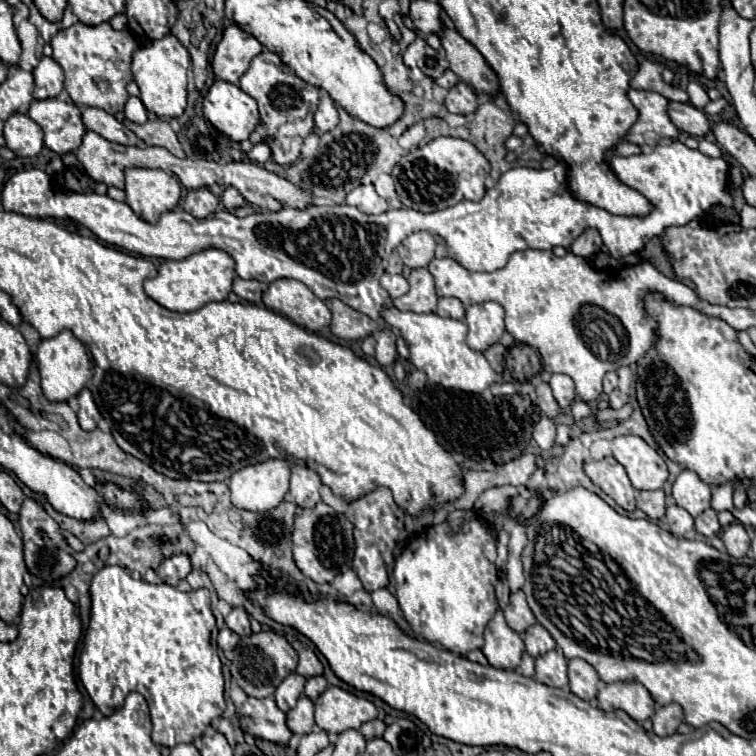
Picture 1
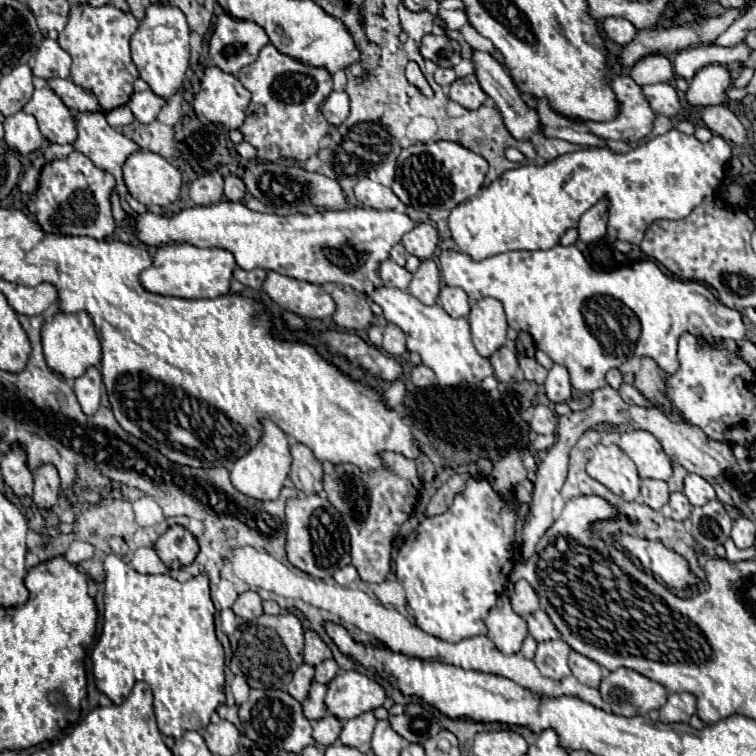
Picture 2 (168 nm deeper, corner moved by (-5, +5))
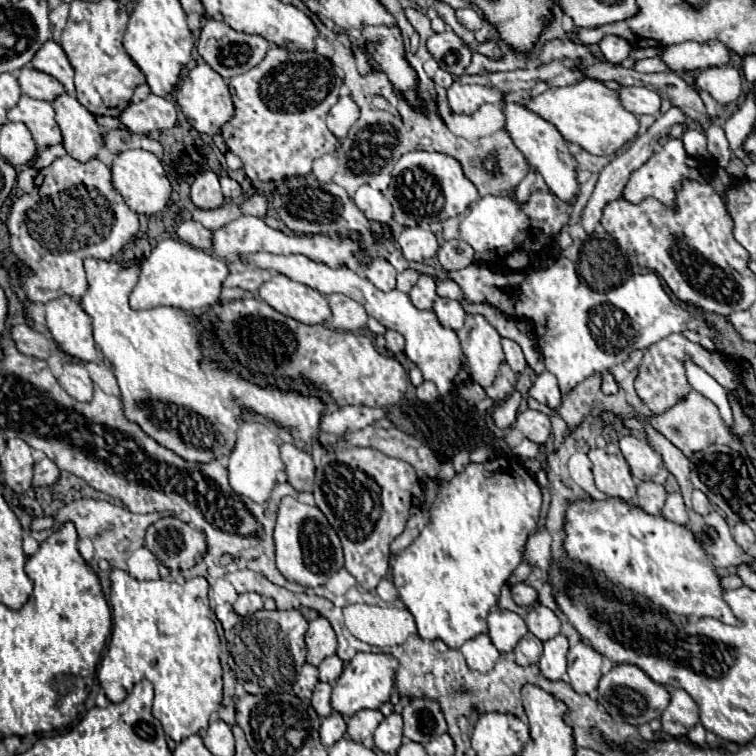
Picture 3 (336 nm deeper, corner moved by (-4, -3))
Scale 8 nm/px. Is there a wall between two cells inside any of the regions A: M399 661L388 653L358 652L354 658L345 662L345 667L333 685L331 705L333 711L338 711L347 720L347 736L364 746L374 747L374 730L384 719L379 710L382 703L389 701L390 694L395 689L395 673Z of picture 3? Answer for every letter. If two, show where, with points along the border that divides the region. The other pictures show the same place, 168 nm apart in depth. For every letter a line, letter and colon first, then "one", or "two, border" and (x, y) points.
A: two, border (378, 710), (361, 709), (345, 718)

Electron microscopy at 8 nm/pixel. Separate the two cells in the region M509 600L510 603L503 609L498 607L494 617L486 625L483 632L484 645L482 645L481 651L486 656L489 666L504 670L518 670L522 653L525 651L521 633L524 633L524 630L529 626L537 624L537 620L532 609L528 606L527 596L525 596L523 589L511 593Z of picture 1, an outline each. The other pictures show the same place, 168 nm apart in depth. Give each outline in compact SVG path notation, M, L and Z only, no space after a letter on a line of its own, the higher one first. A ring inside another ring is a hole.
M523 589L513 592L509 597L509 604L503 608L505 620L518 633L524 633L526 628L537 624L532 609L528 606L527 596Z
M503 609L496 610L483 632L484 645L481 651L493 668L518 670L525 644L521 633L510 628Z

